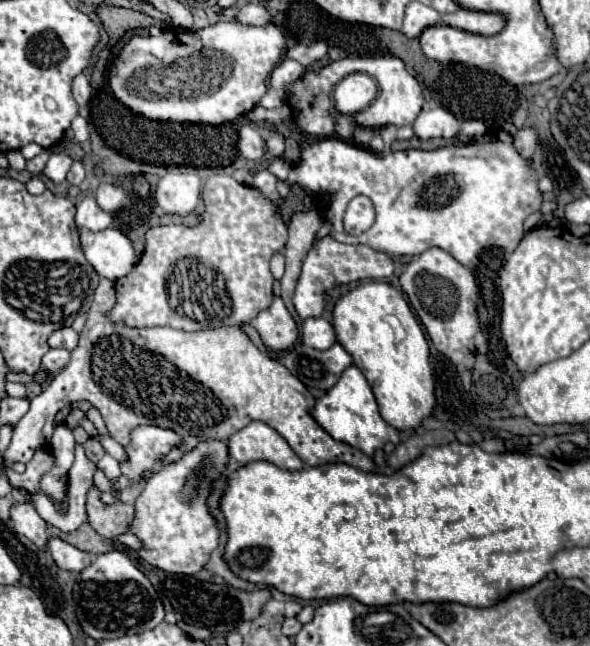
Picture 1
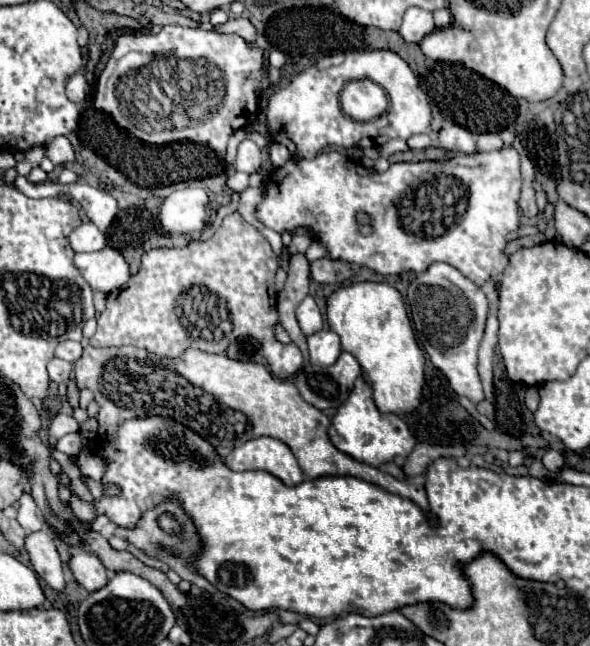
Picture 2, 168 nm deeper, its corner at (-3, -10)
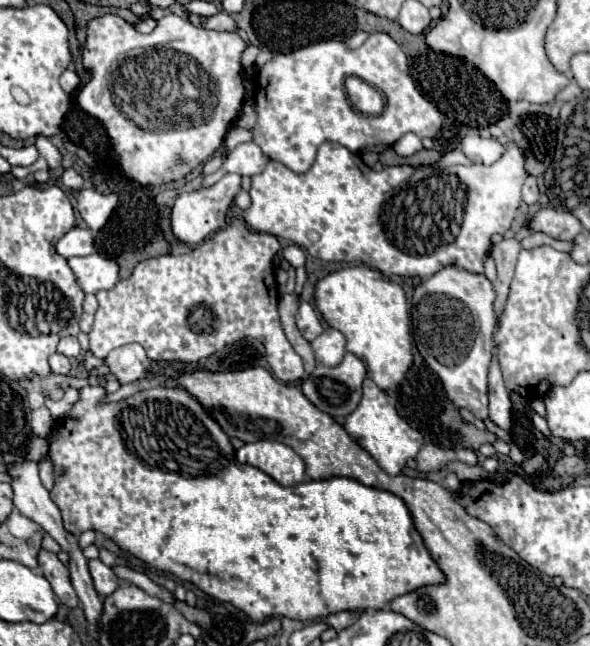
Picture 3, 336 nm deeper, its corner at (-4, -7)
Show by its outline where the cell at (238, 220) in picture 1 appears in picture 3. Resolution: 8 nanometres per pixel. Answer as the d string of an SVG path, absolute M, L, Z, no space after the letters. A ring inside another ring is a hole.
M232 216L230 222L220 228L212 238L206 238L202 246L194 248L188 254L164 254L158 258L142 260L128 280L120 280L116 288L98 292L96 298L100 308L90 330L90 350L104 358L112 348L138 342L150 360L154 362L186 362L196 364L200 358L212 356L214 350L222 350L228 344L234 344L242 338L256 338L265 348L265 357L274 372L274 376L286 384L302 378L304 368L302 360L284 336L280 326L280 316L276 310L278 304L278 284L274 272L264 278L266 270L274 270L274 256L278 254L278 238L266 232L250 230L240 218Z

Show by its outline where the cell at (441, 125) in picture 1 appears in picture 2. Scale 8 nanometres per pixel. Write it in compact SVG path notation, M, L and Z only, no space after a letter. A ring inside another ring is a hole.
M447 125L439 131L439 143L443 149L453 153L477 153L477 143L471 131L459 127L459 125Z

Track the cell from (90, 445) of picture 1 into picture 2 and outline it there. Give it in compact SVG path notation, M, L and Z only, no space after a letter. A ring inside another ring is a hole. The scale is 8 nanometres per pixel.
M37 531L37 533L27 535L25 549L31 557L31 565L35 567L37 575L43 577L51 589L63 591L65 589L63 565L61 565L61 559L59 559L59 553L55 549L51 535L47 531Z

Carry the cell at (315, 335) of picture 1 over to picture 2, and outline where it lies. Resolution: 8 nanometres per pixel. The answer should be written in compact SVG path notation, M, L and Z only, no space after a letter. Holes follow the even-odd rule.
M321 329L313 333L311 337L307 337L307 343L309 343L309 353L311 353L311 363L319 363L325 367L325 365L335 363L335 359L339 359L341 355L339 337L331 329Z

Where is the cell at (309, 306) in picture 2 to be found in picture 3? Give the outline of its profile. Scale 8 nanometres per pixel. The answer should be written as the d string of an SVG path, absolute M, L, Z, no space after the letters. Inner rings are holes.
M302 302L300 304L300 310L296 314L296 324L298 324L302 336L306 340L310 340L310 342L322 332L322 324L318 320L318 314L314 312L314 308L308 302Z

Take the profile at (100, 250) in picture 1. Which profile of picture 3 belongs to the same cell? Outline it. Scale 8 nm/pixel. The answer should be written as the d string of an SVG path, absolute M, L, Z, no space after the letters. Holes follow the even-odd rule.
M90 254L82 258L68 258L70 268L76 272L80 286L86 294L96 294L100 290L110 290L120 280L120 266L102 254Z

